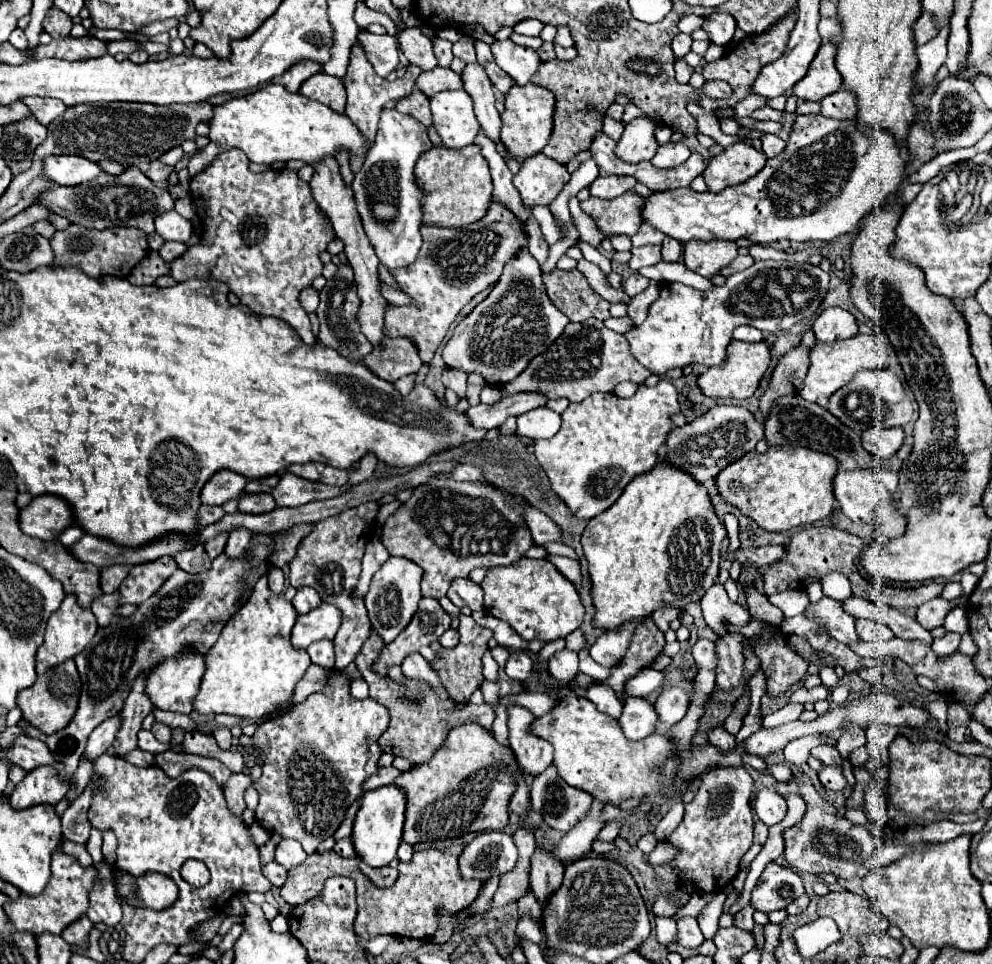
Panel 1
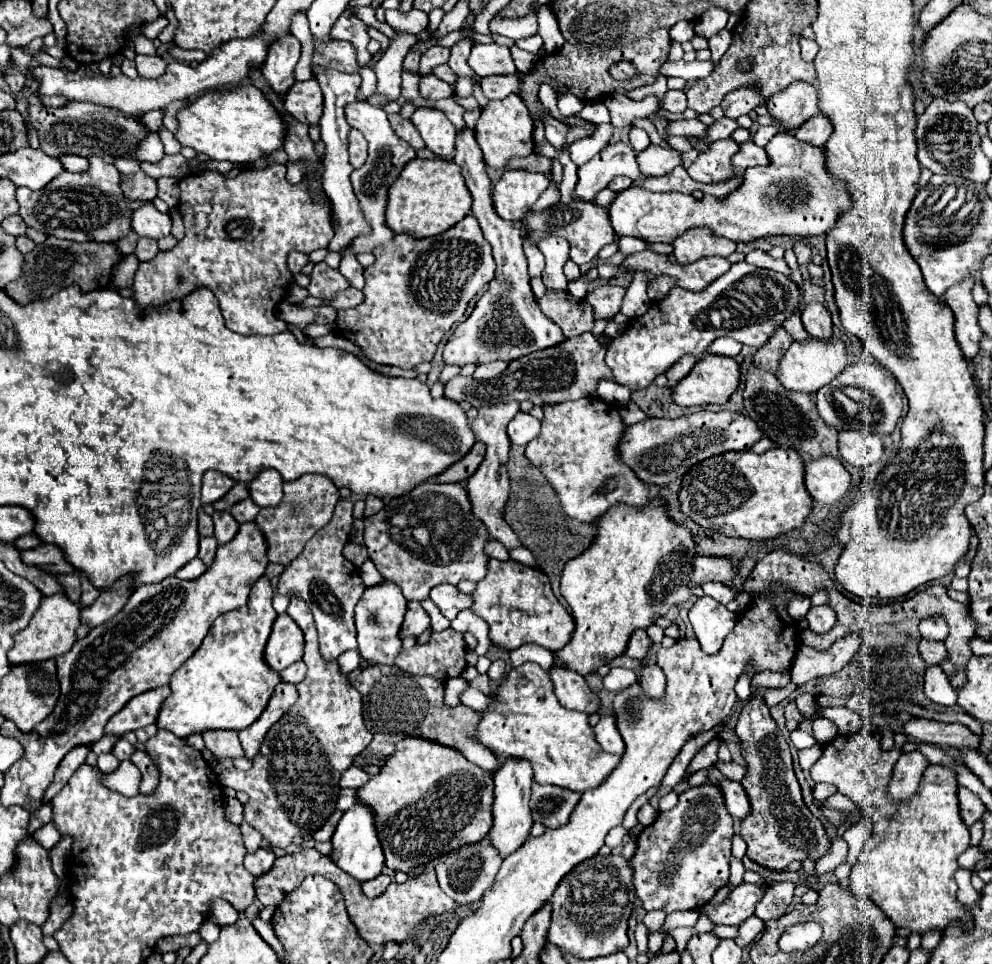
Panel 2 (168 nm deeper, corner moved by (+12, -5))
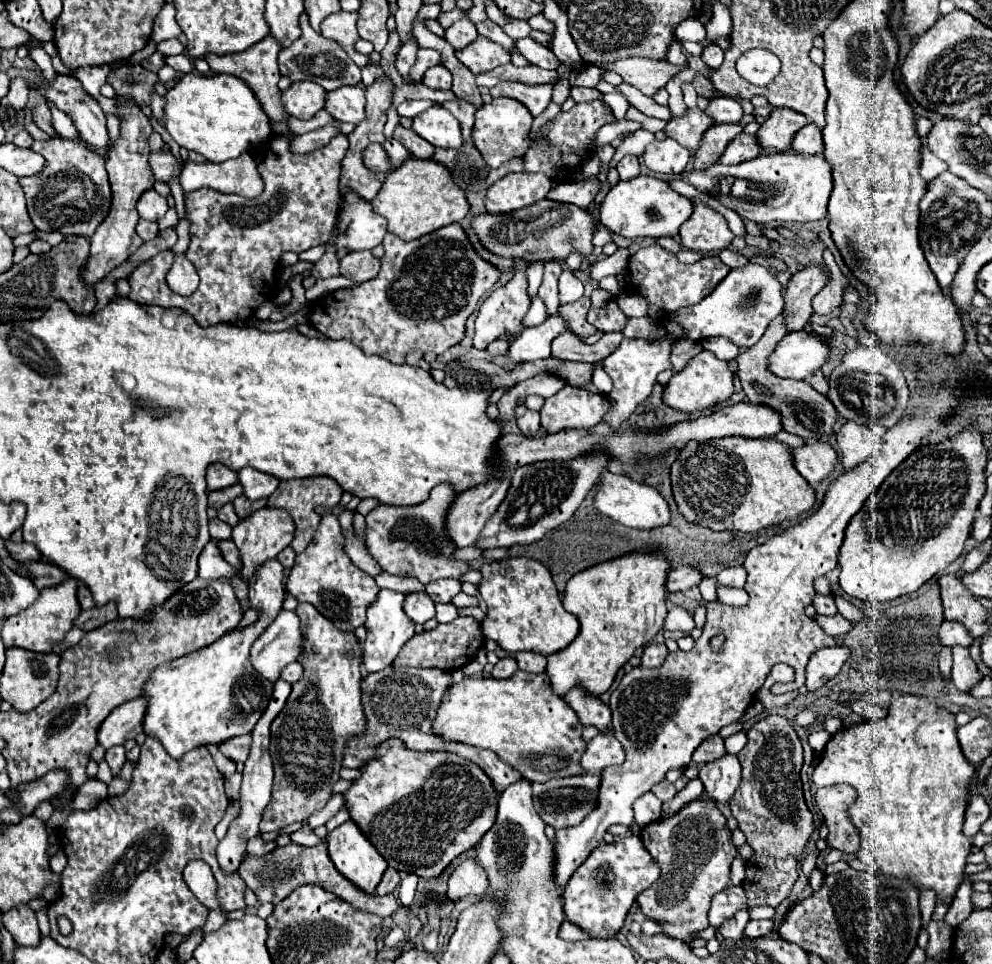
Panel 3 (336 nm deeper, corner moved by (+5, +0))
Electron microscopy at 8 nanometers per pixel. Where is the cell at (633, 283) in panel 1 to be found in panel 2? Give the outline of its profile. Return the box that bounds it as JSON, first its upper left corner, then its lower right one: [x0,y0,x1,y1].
[586,284,626,320]

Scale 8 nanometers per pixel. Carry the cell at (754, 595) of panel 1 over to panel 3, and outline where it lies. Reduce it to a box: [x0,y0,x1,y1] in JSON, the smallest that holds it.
[667,565,703,591]

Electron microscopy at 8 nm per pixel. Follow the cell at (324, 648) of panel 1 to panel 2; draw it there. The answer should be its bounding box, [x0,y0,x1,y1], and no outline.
[278,660,306,684]

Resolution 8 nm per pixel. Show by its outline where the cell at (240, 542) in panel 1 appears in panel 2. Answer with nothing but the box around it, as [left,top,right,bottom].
[212,512,240,544]

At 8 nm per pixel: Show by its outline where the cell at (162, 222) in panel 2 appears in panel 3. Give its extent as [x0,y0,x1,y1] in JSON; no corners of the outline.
[137,189,167,221]

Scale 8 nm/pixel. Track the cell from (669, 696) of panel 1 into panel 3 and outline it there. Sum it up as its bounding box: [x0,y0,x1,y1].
[641,643,667,669]

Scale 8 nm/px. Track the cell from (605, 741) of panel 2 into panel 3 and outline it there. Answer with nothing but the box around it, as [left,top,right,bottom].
[581,729,625,773]

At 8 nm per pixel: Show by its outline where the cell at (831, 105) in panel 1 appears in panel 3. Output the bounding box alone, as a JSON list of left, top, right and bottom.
[791,123,823,155]

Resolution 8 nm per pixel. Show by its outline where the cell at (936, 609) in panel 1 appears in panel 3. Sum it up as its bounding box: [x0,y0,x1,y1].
[939,621,973,647]

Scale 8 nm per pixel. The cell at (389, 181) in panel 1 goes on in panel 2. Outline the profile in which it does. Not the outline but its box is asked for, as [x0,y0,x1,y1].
[344,102,416,252]

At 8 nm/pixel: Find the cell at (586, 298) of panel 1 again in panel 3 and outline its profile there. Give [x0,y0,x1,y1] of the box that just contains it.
[559,297,597,337]

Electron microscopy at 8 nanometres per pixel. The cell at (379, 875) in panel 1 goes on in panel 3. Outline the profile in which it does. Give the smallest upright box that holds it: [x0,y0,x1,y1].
[375,869,401,895]

